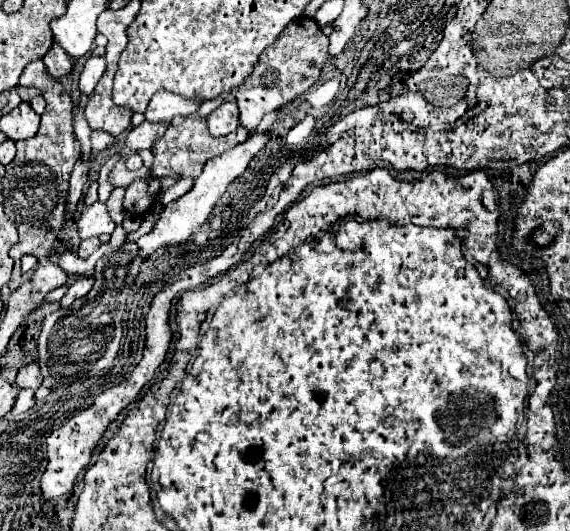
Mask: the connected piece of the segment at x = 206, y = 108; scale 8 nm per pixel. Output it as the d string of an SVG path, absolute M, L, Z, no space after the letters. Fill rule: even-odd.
M215 98L215 100L205 100L205 102L201 102L199 104L199 108L197 108L197 116L201 116L201 118L207 118L215 108L219 108L221 106L221 98Z

